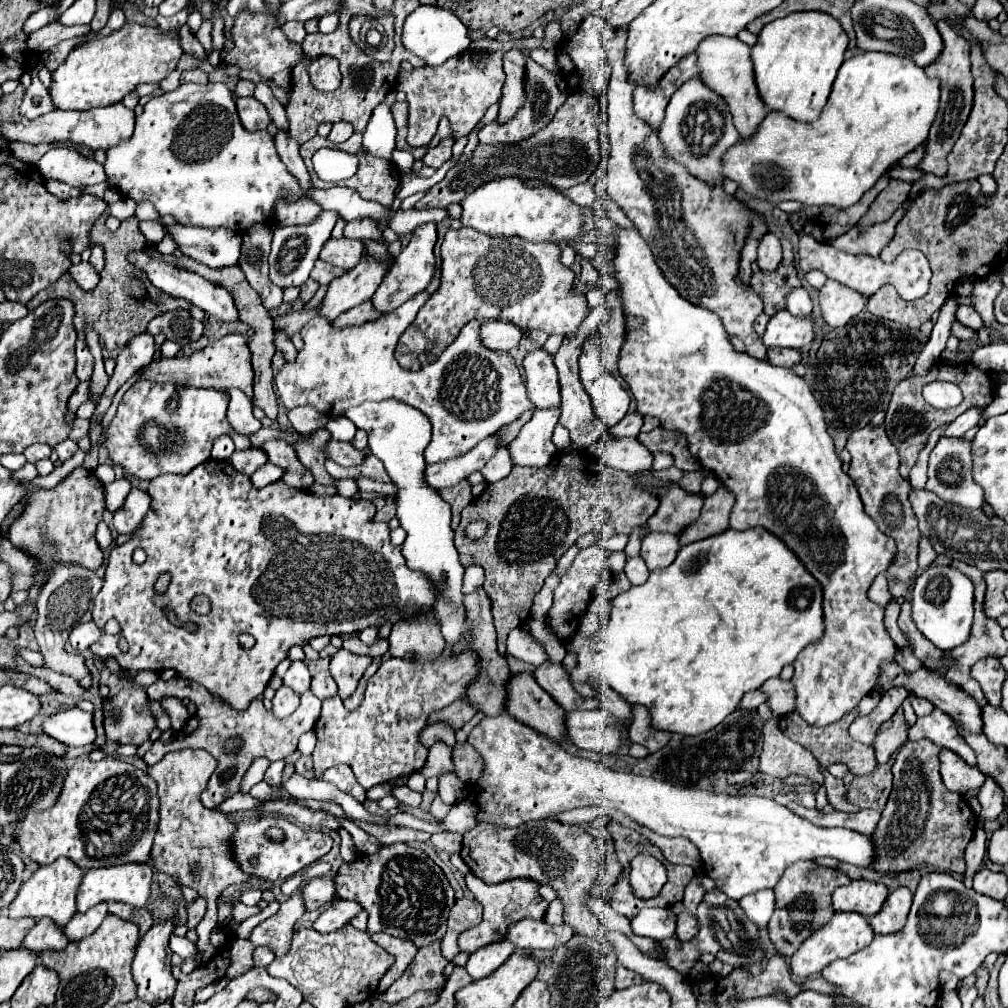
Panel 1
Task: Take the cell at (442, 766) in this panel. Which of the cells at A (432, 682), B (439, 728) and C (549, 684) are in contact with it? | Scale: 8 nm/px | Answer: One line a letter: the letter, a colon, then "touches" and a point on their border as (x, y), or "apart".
A: touches (425, 761)
B: touches (440, 741)
C: apart

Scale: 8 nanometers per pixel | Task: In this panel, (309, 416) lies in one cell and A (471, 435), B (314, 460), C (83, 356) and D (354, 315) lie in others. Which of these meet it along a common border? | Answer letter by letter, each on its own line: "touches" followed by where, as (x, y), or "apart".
A: touches (311, 406)
B: touches (313, 431)
C: apart
D: apart

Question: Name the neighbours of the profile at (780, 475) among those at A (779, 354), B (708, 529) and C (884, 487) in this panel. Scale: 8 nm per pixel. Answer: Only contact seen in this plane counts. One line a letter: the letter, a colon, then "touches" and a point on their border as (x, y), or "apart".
A: touches (778, 365)
B: touches (734, 502)
C: touches (873, 520)

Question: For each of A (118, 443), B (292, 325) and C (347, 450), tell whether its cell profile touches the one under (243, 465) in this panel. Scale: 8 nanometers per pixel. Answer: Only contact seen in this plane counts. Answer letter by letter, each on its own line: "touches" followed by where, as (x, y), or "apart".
A: touches (244, 449)
B: apart
C: apart

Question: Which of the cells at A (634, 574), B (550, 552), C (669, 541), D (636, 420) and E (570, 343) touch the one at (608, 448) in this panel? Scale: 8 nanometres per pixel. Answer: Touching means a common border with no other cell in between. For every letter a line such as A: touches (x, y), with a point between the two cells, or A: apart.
A: apart
B: touches (619, 469)
C: apart
D: touches (619, 437)
E: touches (597, 439)

